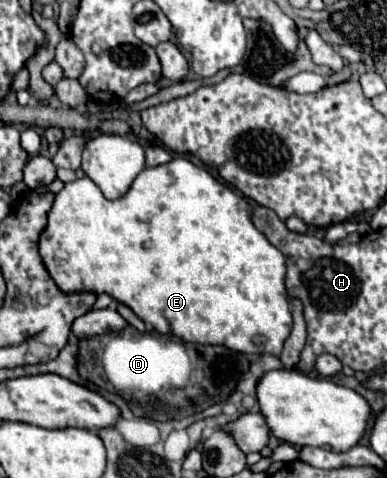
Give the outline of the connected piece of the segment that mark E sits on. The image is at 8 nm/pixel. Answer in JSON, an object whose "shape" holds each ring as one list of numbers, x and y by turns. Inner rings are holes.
{"shape":[[173,158,171,162,159,166,159,168,145,168,133,182,133,186,129,188,129,192,117,200,107,200,101,190,97,188,97,184,93,180,89,180,87,176,75,182,65,184,65,188,57,194,53,208,49,212,49,222,47,228,43,230,41,242,39,242,39,250,43,256,43,262,51,274,51,278,57,282,57,286,63,292,95,292,95,294,111,294,117,302,129,306,143,322,151,324,157,332,161,334,173,334,179,336,185,342,199,342,199,344,221,344,227,346,235,352,243,352,243,354,261,354,261,352,269,352,273,356,279,356,283,350,283,342,287,340,287,336,291,334,291,310,289,310,289,296,287,296,287,288,285,288,285,256,265,238,265,234,261,234,253,222,251,222,251,204,247,202,247,198,243,198,241,194,237,194,231,186,219,182,217,178,213,178,205,168,195,166,191,160,187,158],[255,336,265,336,265,344,257,344]]}

